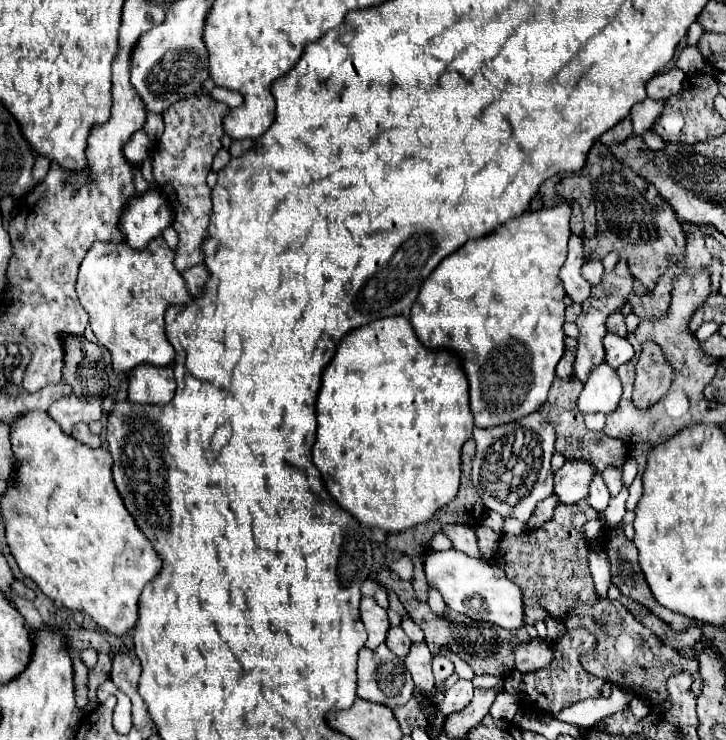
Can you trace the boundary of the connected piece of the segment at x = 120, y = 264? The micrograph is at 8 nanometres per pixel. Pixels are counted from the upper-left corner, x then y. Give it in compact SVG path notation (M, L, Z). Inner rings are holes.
M162 236L154 238L146 250L132 250L126 242L94 242L80 264L78 300L90 314L90 326L96 340L112 354L116 372L130 372L140 364L170 366L174 348L166 340L164 314L168 306L190 302L182 274L174 266L174 250L168 248Z

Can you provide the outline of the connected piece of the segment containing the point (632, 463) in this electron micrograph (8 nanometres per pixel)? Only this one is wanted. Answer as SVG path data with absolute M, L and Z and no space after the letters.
M630 456L630 458L628 458L628 462L624 462L622 470L624 470L624 486L632 484L634 476L636 476L636 472L638 472L638 466L636 466L636 460L634 460L634 458Z

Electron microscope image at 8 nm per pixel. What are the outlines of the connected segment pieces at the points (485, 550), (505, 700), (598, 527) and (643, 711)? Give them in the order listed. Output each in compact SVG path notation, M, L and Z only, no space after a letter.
M484 526L476 528L476 536L478 536L478 548L480 548L482 556L492 558L496 554L496 550L498 550L500 536L496 532L492 532L490 528L484 528Z
M500 692L500 694L496 696L496 700L494 700L492 708L490 708L490 714L492 714L494 718L512 720L512 716L516 714L516 710L518 710L518 702L516 702L510 694Z
M598 519L591 520L584 525L583 535L588 543L590 541L593 542L597 540L598 537L600 537L602 530L603 530L603 523L600 520Z
M636 696L634 700L630 702L630 710L636 718L646 718L651 711L649 704L642 698Z

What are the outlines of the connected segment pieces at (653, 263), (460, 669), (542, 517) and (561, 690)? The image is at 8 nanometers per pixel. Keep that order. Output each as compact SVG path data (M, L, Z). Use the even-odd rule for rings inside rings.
M598 140L588 152L582 174L592 182L598 220L596 234L592 240L588 240L590 250L586 250L584 256L602 260L606 254L616 250L620 258L628 262L634 278L642 280L646 288L654 288L668 264L684 256L686 240L672 206L668 206L664 198L660 198L658 190L648 180L640 178L628 166L612 158L608 148Z
M444 652L444 656L446 656L446 658L450 658L450 660L454 662L454 666L456 666L456 674L458 674L460 678L468 678L468 680L472 680L472 678L474 678L472 668L470 668L464 660L460 660L456 654L448 654L448 652Z
M554 496L552 498L546 498L544 502L540 502L540 506L536 506L532 518L528 520L528 526L530 528L536 528L536 526L542 526L544 522L548 522L552 518L552 512L554 512L556 506L558 506L558 502L556 502Z
M576 628L564 634L564 638L560 642L554 644L554 662L550 668L546 670L538 670L532 674L524 674L522 678L522 686L520 686L520 698L524 706L534 706L536 710L542 712L558 712L566 706L572 706L580 700L586 698L598 698L600 696L600 686L606 682L602 678L596 678L592 674L588 674L582 664L580 664L580 654L584 654L586 650L594 650L594 636L588 634L586 628Z

